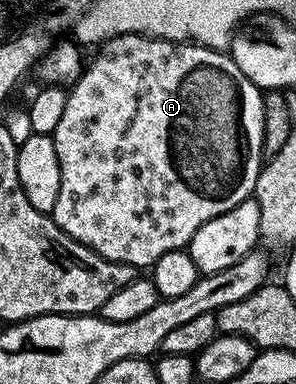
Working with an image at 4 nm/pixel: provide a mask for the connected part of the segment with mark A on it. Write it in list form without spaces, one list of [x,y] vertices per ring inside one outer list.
[[[132,32],[117,36],[100,49],[97,61],[86,67],[76,77],[74,88],[68,89],[67,106],[55,126],[52,138],[55,142],[55,154],[59,154],[59,198],[52,210],[52,218],[71,238],[83,246],[95,250],[105,260],[123,262],[138,270],[148,269],[163,254],[171,254],[188,249],[195,230],[211,218],[219,218],[227,210],[239,206],[239,202],[253,196],[253,188],[263,167],[263,118],[265,117],[265,98],[251,78],[247,78],[244,67],[233,56],[220,52],[220,47],[205,42],[186,42],[184,40],[166,40],[164,36],[147,36],[143,32]]]

